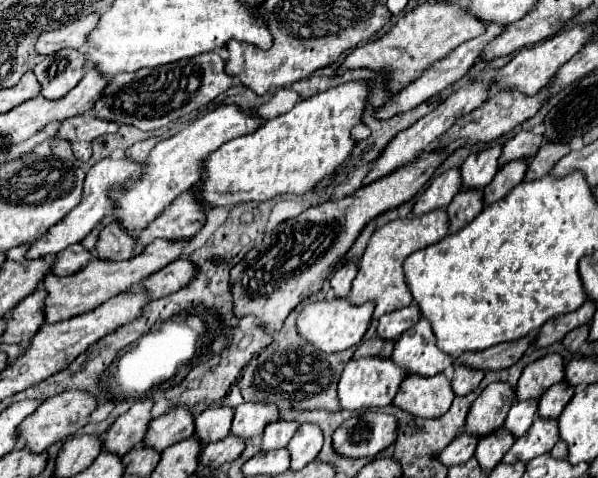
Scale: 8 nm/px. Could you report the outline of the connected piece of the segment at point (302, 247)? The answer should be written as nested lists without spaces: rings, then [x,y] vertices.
[[[426,151],[414,163],[400,167],[398,171],[354,191],[352,195],[340,201],[326,201],[322,205],[308,207],[298,217],[292,217],[266,231],[262,241],[256,243],[230,271],[234,315],[252,315],[264,331],[280,331],[290,311],[294,311],[294,307],[306,297],[312,297],[322,289],[322,283],[350,251],[360,231],[378,215],[414,199],[442,161],[442,153]]]

